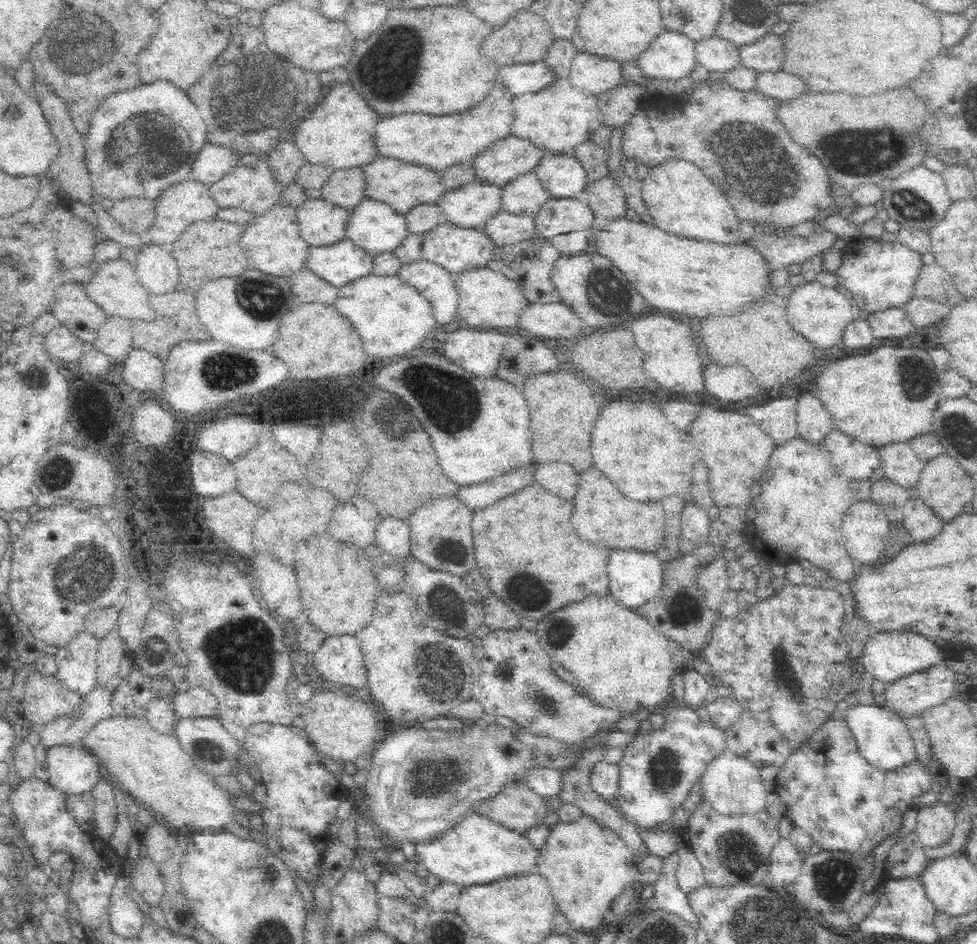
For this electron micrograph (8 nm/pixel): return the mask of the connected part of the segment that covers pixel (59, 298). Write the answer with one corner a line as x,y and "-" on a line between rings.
78,282
62,284
56,290
56,298
50,311
58,316
60,324
68,326
78,338
94,342
98,330
108,322
108,314
86,296
86,290

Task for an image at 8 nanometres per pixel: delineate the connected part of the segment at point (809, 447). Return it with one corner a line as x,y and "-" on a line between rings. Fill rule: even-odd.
800,436
792,438
772,454
768,468
762,472
762,496
756,502
752,502
750,510
746,511
743,532
747,545
753,548
756,554
768,559
772,565
776,562
780,564
809,560
814,568
825,570
835,579
854,579
859,567
848,555
841,536
842,520
848,507
855,501
853,495
849,481
830,463
820,444
806,442

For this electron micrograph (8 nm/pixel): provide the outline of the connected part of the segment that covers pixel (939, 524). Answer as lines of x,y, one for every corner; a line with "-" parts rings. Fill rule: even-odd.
909,499
900,521
907,532
906,542
923,543
943,530
945,523
929,510
922,499

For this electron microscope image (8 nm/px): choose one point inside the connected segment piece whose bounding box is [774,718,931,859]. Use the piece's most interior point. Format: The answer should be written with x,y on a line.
829,789

